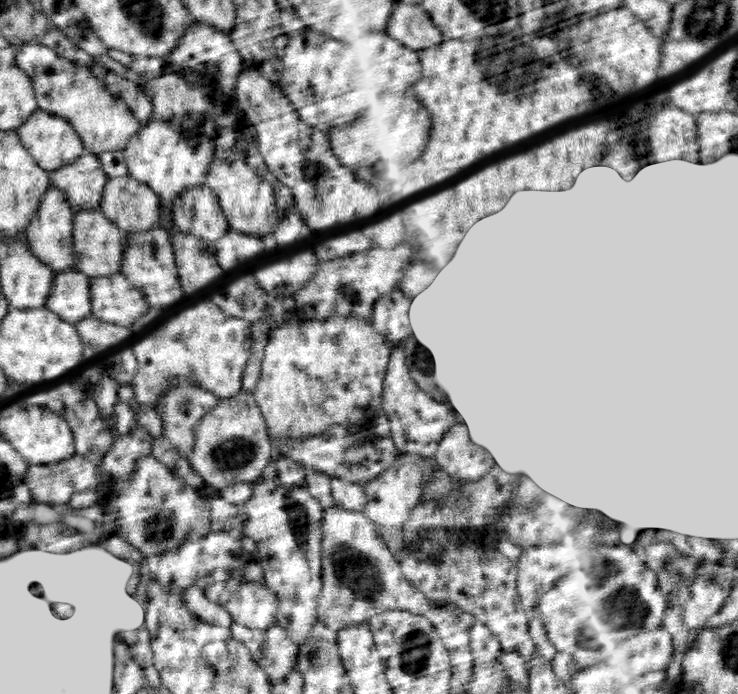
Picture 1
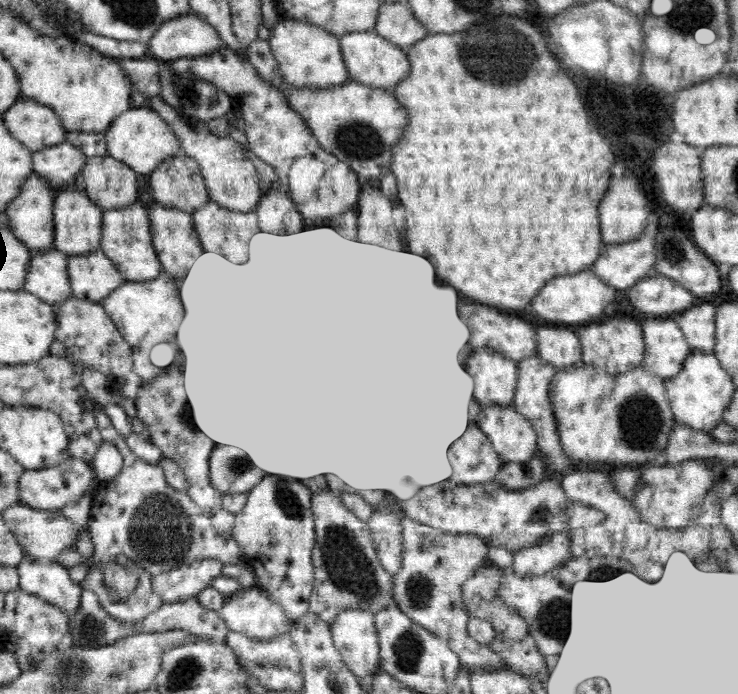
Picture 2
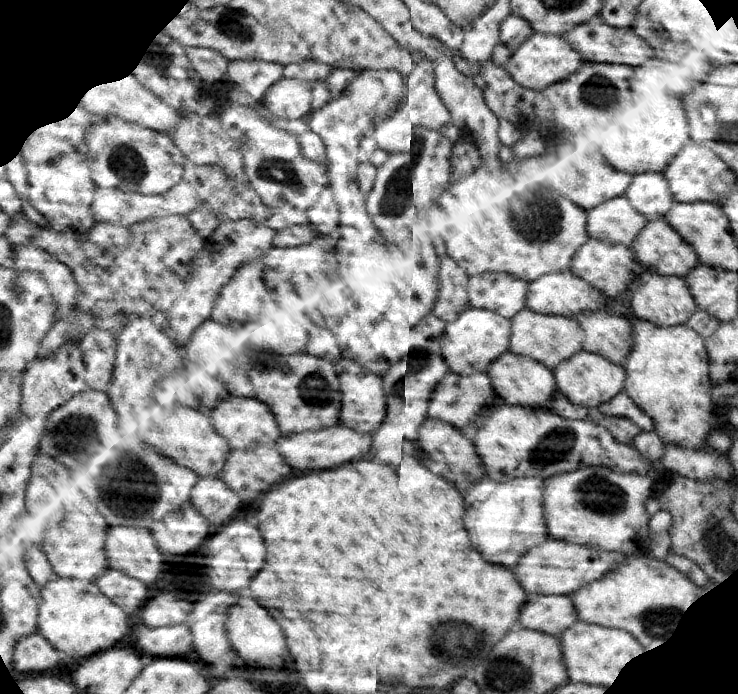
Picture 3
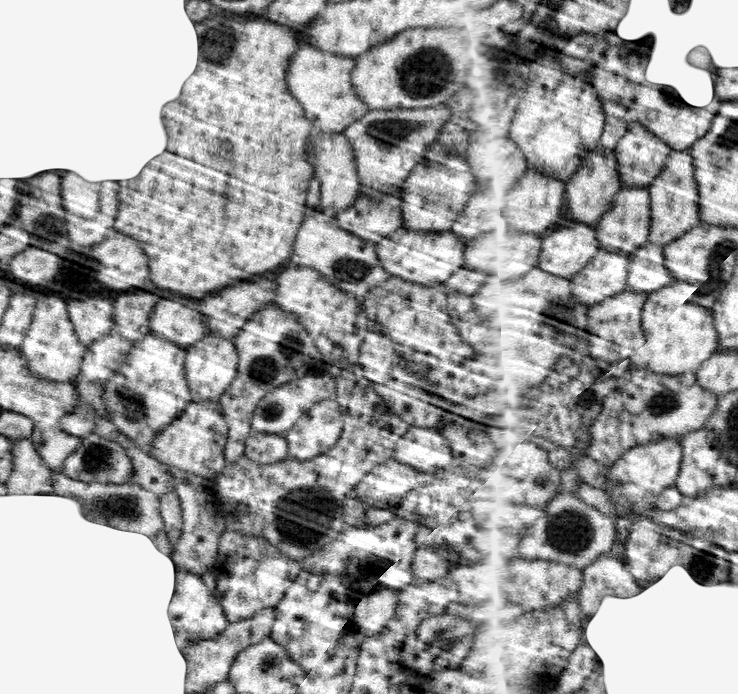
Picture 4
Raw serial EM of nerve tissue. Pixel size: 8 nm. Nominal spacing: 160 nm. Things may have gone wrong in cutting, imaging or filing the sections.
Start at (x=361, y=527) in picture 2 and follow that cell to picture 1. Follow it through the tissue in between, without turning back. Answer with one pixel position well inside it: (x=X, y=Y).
(x=360, y=577)

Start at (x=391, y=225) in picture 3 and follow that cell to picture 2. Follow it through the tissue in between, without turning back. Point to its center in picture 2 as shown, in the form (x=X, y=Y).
(x=236, y=466)

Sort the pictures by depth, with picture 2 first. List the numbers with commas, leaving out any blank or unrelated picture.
2, 1, 3, 4

